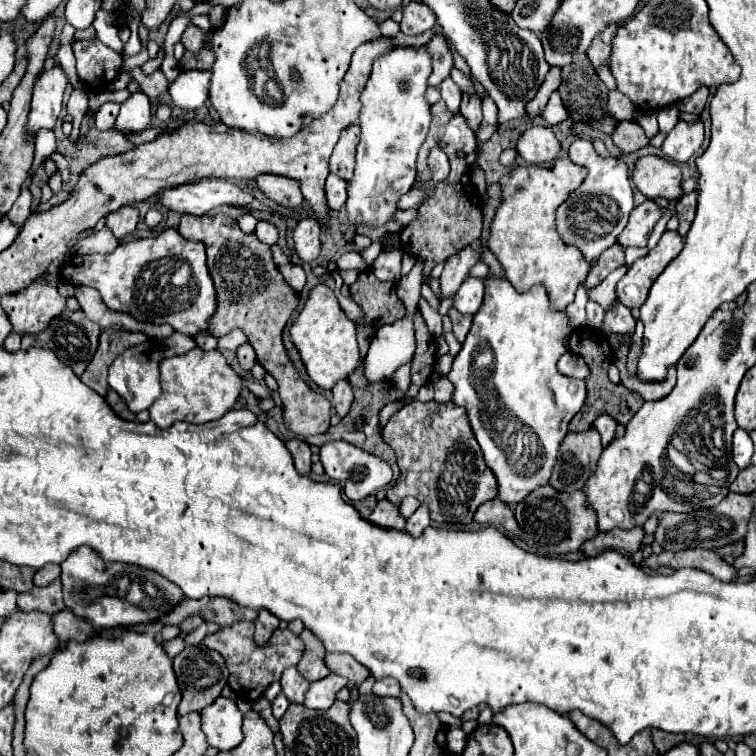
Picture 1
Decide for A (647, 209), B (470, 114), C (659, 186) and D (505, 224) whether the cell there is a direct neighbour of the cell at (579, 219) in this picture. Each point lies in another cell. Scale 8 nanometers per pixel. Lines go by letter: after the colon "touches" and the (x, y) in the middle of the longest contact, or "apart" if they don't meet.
A: touches (625, 226)
B: apart
C: touches (631, 180)
D: touches (563, 203)

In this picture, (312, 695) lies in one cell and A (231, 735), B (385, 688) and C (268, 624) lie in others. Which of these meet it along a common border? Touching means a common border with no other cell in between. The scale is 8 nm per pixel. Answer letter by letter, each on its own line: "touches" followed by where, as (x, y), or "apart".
A: apart
B: apart
C: apart

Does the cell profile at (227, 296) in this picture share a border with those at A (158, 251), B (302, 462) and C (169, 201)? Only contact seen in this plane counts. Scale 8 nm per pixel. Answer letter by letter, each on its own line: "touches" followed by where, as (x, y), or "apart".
A: touches (208, 272)
B: touches (297, 438)
C: touches (195, 214)

